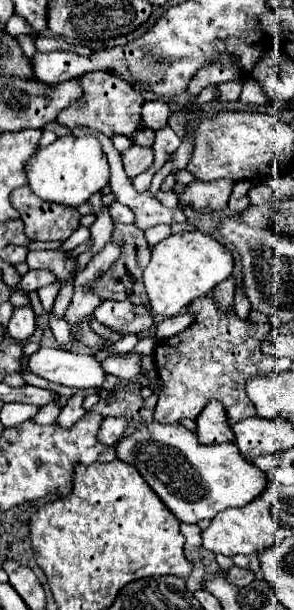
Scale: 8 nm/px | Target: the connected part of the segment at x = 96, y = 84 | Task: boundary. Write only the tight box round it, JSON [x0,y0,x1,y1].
[57,72,145,140]

